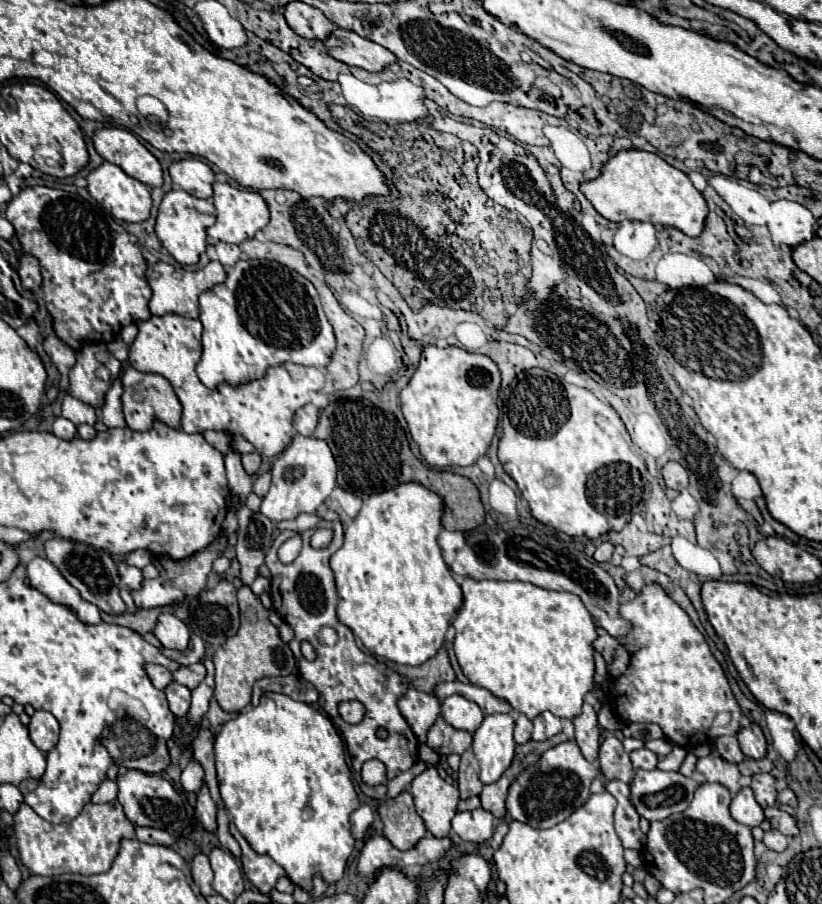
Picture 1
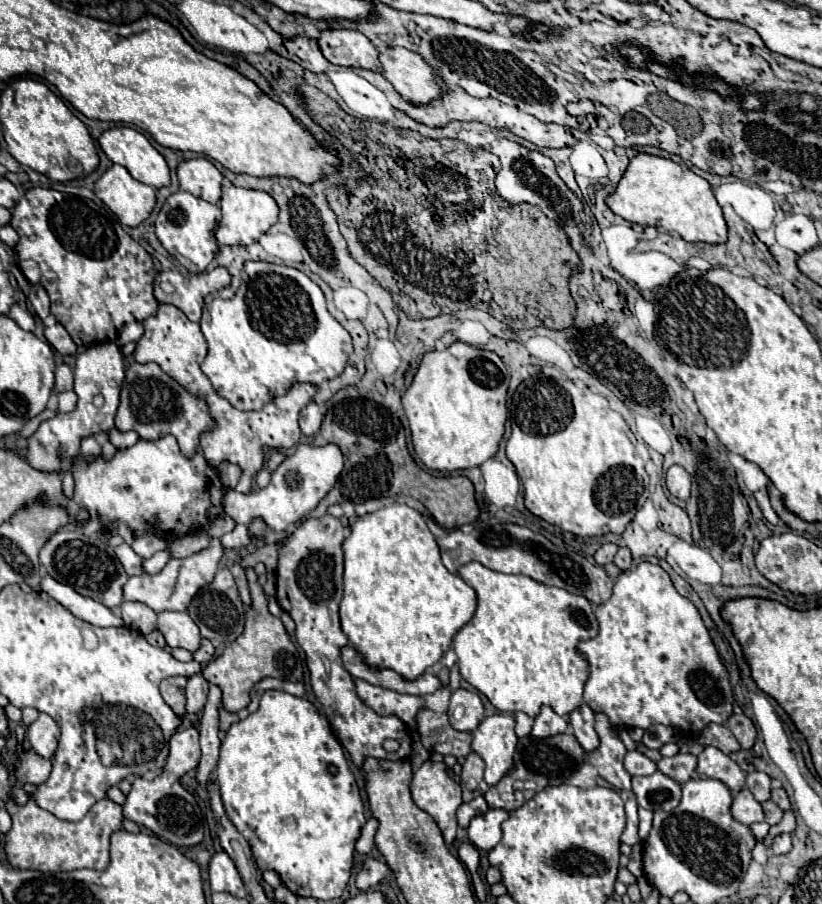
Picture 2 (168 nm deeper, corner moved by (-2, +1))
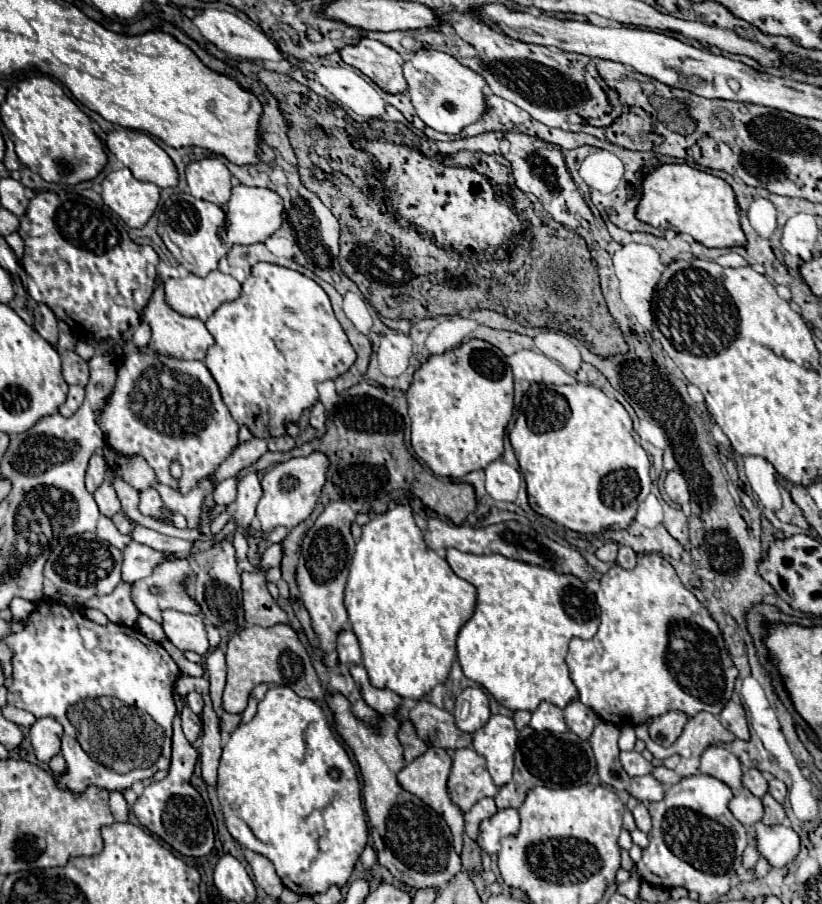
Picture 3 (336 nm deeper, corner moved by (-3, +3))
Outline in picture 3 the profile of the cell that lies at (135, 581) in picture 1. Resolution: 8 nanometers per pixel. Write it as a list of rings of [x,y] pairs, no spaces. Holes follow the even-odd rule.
[[[100,517],[100,521],[98,521],[98,535],[100,535],[100,539],[104,539],[104,541],[108,541],[108,543],[112,543],[114,547],[118,547],[120,551],[124,551],[126,547],[128,547],[128,543],[132,541],[128,535],[122,535],[116,527],[114,527],[114,523],[108,519],[108,517]]]

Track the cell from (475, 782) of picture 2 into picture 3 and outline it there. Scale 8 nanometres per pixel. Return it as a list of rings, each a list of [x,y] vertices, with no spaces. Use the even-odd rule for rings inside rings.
[[[466,747],[456,749],[452,773],[448,779],[448,791],[452,801],[462,811],[468,811],[476,801],[494,797],[498,793],[498,787],[490,779],[486,761],[472,747]]]

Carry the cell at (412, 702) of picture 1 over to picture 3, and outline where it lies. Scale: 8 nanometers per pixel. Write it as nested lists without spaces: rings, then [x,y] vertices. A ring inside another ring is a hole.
[[[362,665],[358,667],[350,667],[350,675],[354,679],[354,683],[358,685],[364,701],[374,709],[378,711],[380,715],[394,715],[400,711],[404,699],[388,689],[378,689],[374,687],[370,681],[368,681],[368,673],[364,671]]]

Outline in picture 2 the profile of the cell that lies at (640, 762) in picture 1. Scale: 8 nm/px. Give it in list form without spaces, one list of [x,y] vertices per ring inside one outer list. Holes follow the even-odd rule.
[[[629,751],[625,755],[623,765],[629,771],[629,775],[651,775],[657,771],[657,765],[639,751]]]

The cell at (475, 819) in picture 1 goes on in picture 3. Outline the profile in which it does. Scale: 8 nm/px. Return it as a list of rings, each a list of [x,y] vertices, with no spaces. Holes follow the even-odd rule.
[[[502,809],[496,815],[492,815],[492,817],[488,817],[488,819],[484,819],[480,823],[480,831],[478,831],[476,843],[486,853],[494,855],[494,853],[500,851],[500,839],[504,835],[516,833],[518,825],[520,825],[518,811],[516,809]]]

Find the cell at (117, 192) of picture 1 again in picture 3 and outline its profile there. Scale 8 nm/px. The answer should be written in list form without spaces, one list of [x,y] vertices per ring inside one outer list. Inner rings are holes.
[[[124,167],[106,175],[102,199],[128,227],[144,227],[158,205],[160,187],[134,179],[130,169]]]

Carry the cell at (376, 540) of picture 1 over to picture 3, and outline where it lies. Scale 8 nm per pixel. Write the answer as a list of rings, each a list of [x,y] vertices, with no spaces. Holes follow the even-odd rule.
[[[396,505],[362,525],[362,537],[350,563],[344,605],[352,631],[358,637],[362,665],[368,671],[370,683],[386,687],[404,699],[422,699],[434,685],[444,683],[450,673],[450,665],[456,659],[456,635],[476,607],[476,587],[460,579],[446,559],[426,545],[424,531],[414,521],[412,507]]]

